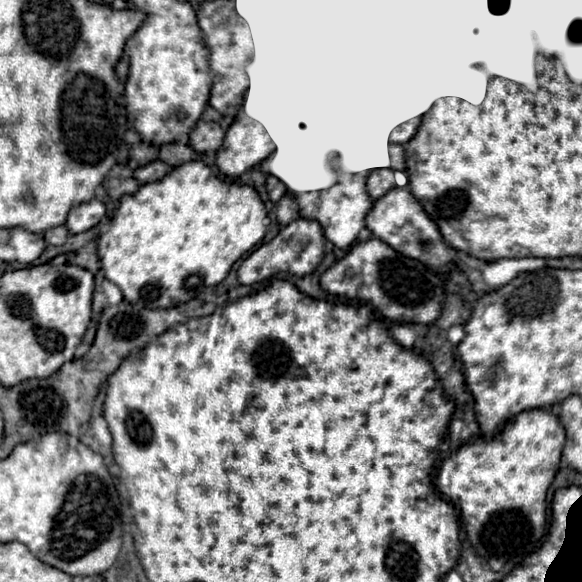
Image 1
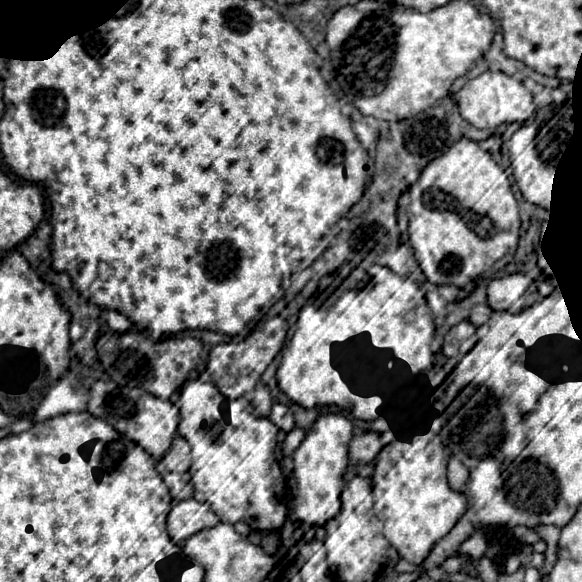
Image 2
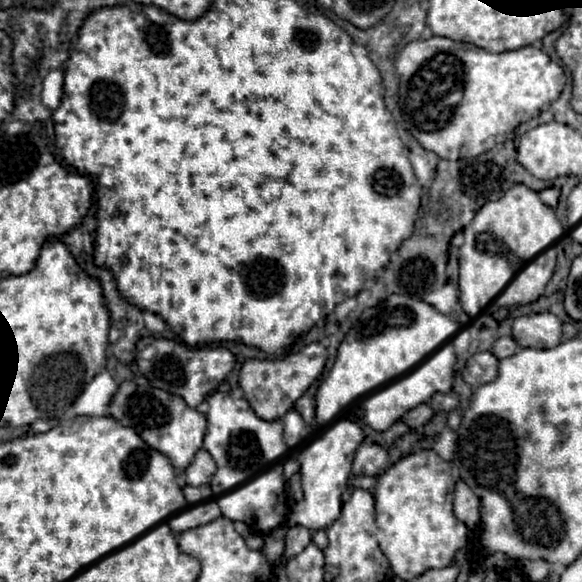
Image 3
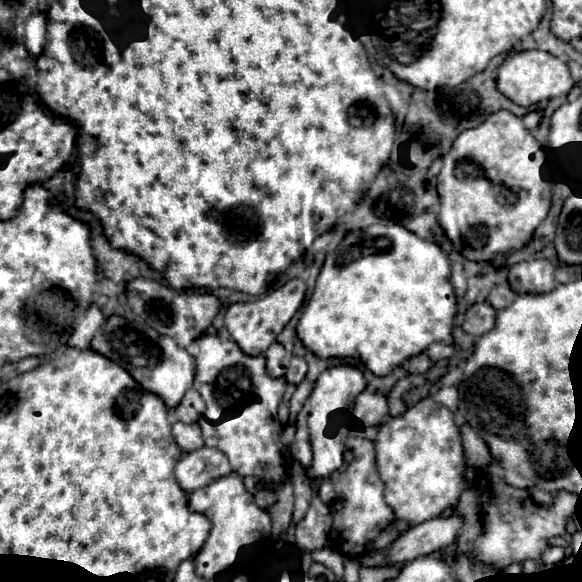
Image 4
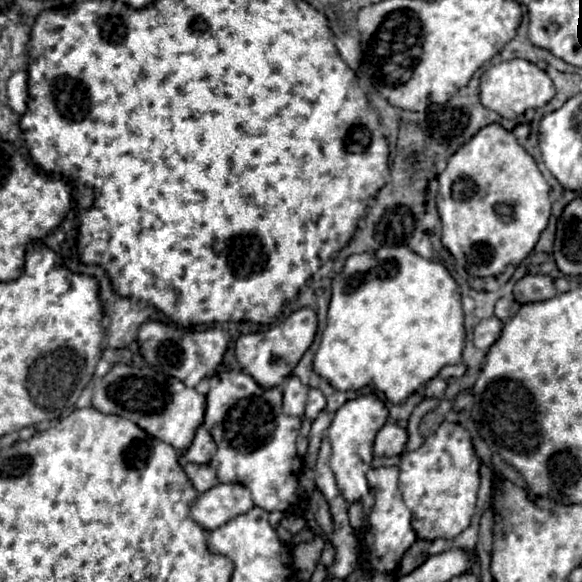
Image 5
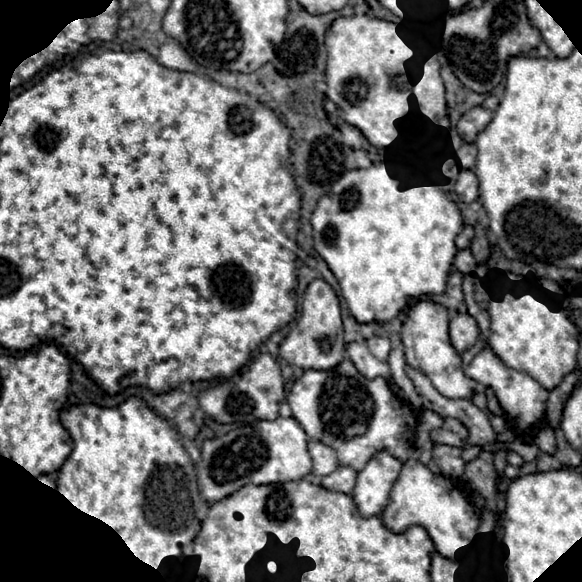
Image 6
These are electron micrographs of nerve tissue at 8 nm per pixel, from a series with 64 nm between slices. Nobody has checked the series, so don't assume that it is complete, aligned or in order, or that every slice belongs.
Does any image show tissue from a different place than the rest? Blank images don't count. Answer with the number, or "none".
none

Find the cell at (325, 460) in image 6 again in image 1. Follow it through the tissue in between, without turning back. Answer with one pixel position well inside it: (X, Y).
(381, 179)

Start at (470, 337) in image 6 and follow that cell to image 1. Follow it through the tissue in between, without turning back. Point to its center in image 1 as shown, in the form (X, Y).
(207, 135)

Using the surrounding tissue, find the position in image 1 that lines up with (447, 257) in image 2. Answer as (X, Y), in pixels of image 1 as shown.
(65, 292)

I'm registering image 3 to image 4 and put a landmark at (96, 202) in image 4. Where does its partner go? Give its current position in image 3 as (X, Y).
(113, 257)

